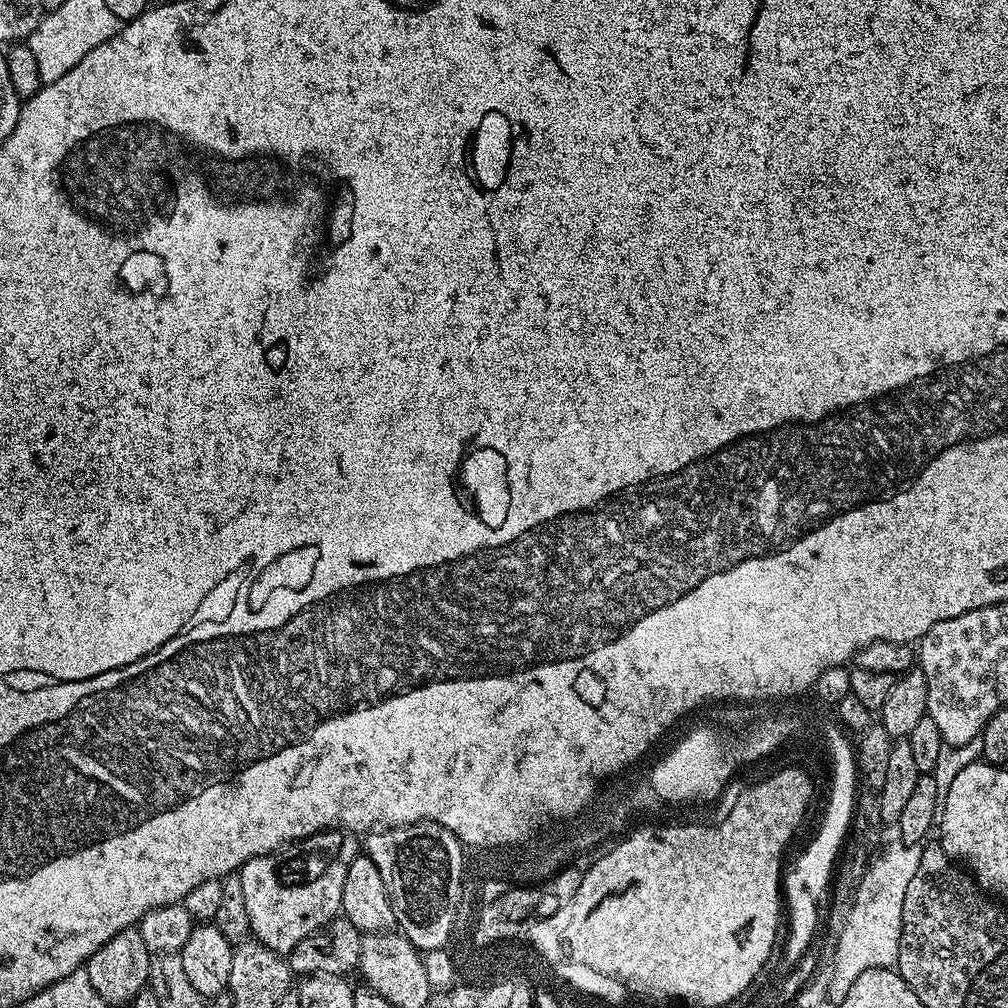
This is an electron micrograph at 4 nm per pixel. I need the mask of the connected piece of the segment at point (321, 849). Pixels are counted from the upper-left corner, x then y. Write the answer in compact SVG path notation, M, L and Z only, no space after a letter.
M325 830L323 832L316 832L304 840L296 840L292 844L285 844L277 852L250 858L238 869L238 874L242 878L242 894L246 897L246 911L250 913L251 935L258 942L262 942L262 946L274 950L282 957L287 957L288 952L294 950L294 946L298 946L298 942L302 942L302 938L310 938L310 934L314 934L319 928L325 928L328 923L336 919L338 913L341 911L342 886L346 886L346 870L350 870L350 862L354 862L354 858L361 855L361 852L361 841L353 833L343 830Z

